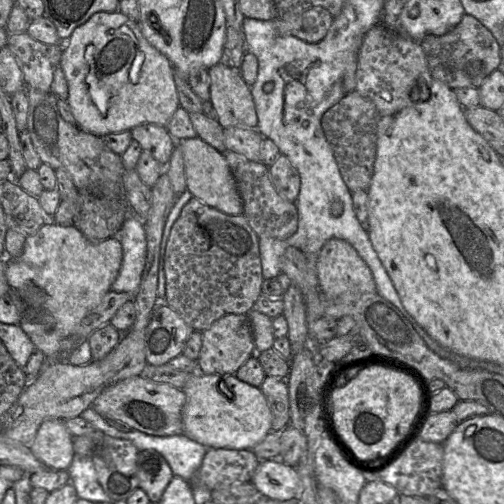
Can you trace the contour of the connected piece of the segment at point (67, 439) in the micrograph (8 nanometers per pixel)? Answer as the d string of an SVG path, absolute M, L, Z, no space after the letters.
M45 420L29 445L33 455L53 470L67 470L74 458L74 437L68 431L64 421Z

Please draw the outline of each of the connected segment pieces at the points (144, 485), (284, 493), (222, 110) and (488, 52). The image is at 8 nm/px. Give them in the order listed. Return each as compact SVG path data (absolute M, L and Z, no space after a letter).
M139 450L137 456L139 485L146 492L151 503L158 502L174 477L172 469L158 451Z
M280 459L260 461L251 483L271 499L286 501L298 497L299 475L296 468Z
M219 62L208 69L210 102L223 128L257 126L257 115L251 95L238 68Z
M465 13L451 31L444 35L427 36L420 43L432 77L452 89L479 88L497 69L502 69L501 46L497 39L477 18Z

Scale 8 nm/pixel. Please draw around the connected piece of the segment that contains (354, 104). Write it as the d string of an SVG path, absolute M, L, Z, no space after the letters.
M356 90L346 93L321 118L321 127L329 143L340 174L348 189L367 191L374 170L377 151L377 123L380 115L375 104Z

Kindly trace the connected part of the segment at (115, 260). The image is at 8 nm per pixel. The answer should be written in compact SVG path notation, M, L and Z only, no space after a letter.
M44 223L34 234L26 236L23 253L19 257L7 259L8 296L17 308L18 325L46 358L58 357L62 341L75 331L83 318L111 290L119 273L122 258L122 244L117 237L92 242L77 227Z

